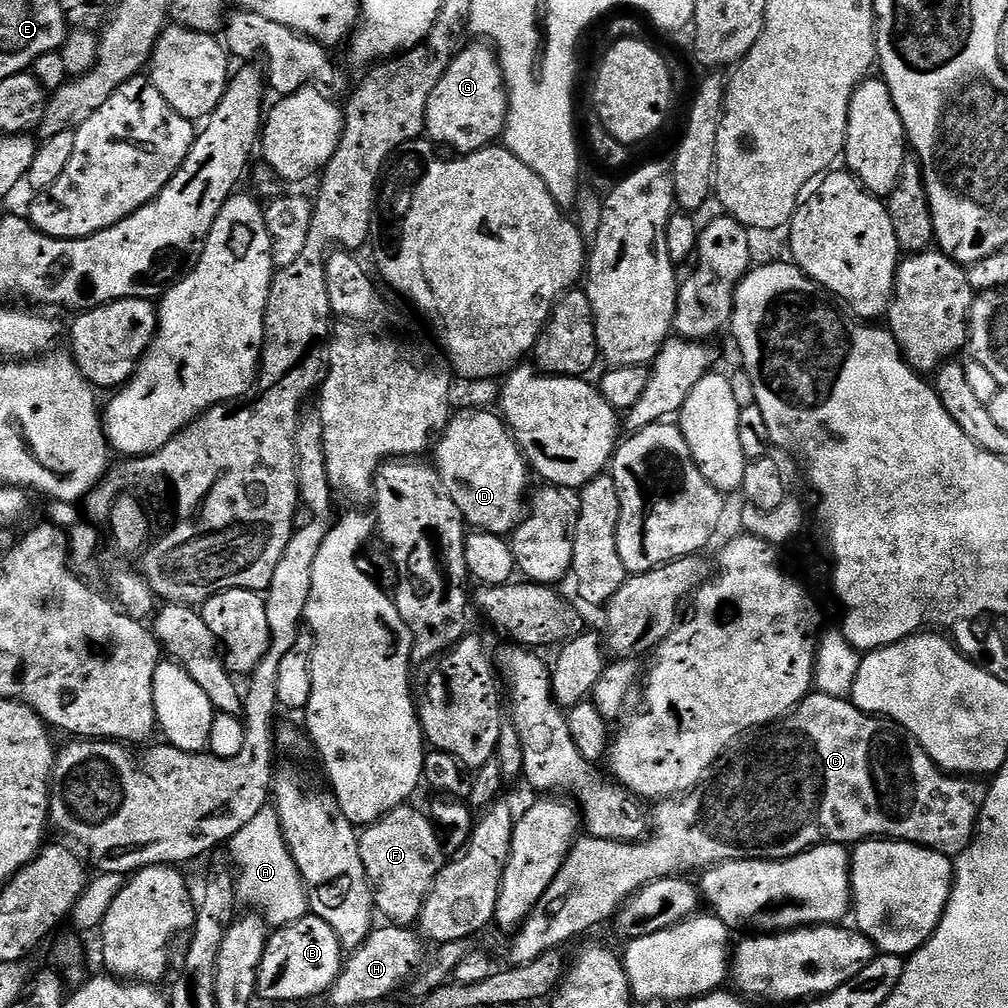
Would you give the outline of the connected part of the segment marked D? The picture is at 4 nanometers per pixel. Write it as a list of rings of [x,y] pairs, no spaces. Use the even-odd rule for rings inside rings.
[[[468,408],[455,413],[435,441],[434,467],[446,494],[454,498],[454,506],[473,529],[507,537],[526,515],[530,469],[508,425],[493,412]]]

